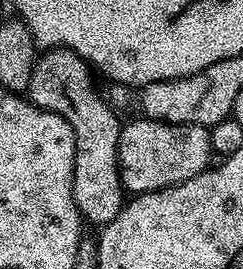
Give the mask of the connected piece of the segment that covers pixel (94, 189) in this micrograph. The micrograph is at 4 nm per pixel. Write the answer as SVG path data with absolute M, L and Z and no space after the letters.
M66 48L51 49L42 52L34 63L27 96L34 105L57 113L71 123L71 131L75 131L75 203L86 222L103 227L111 223L115 215L119 215L127 200L117 166L117 144L123 121L101 98L93 77L95 73L89 62L84 61L78 53Z

